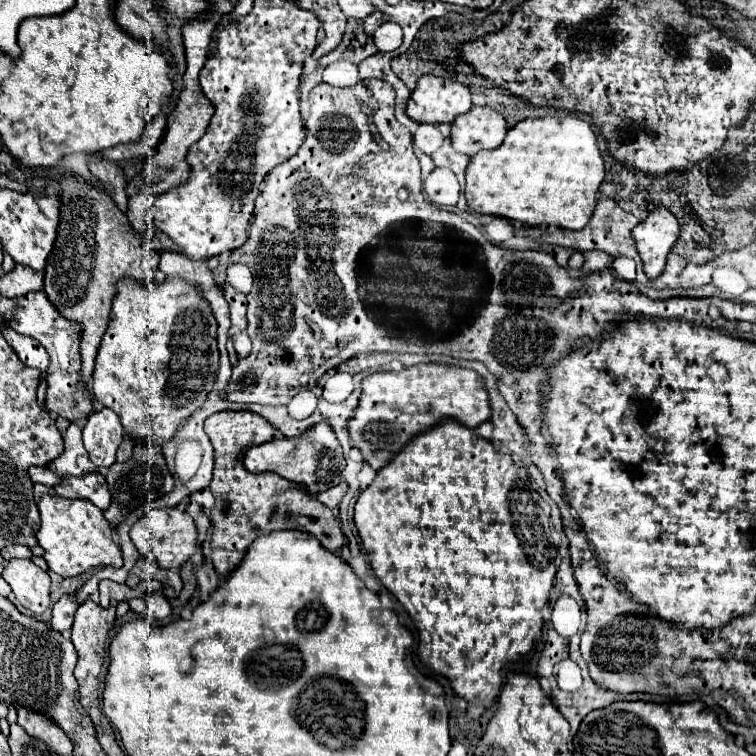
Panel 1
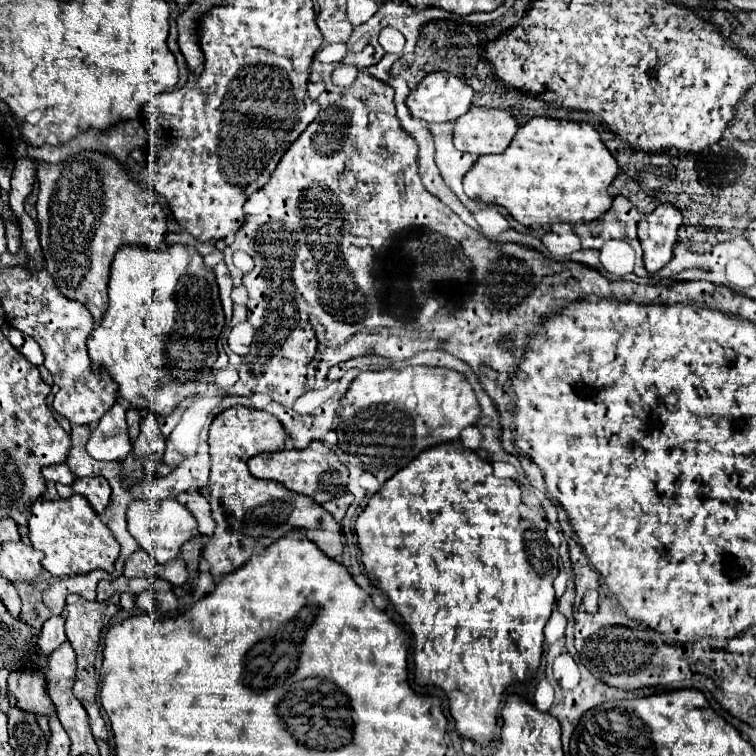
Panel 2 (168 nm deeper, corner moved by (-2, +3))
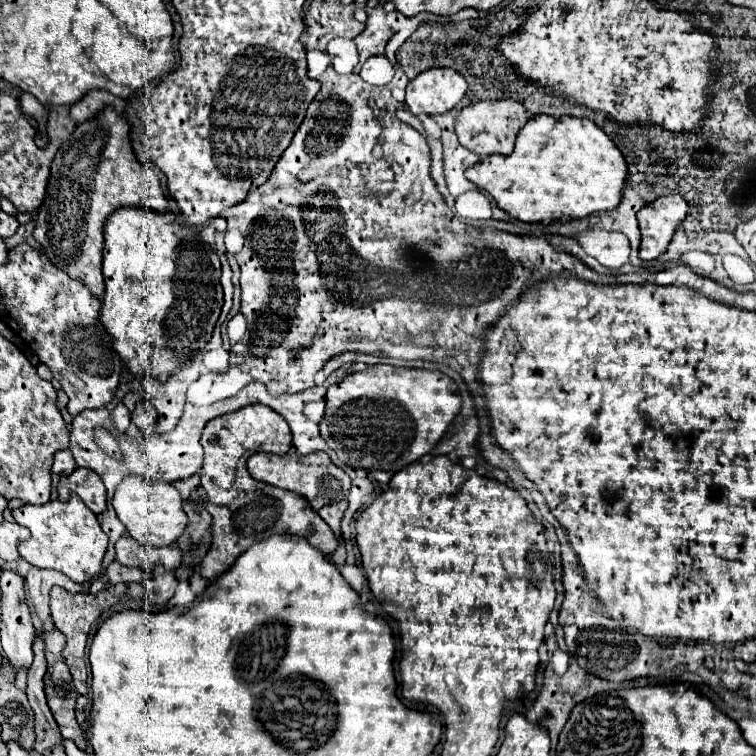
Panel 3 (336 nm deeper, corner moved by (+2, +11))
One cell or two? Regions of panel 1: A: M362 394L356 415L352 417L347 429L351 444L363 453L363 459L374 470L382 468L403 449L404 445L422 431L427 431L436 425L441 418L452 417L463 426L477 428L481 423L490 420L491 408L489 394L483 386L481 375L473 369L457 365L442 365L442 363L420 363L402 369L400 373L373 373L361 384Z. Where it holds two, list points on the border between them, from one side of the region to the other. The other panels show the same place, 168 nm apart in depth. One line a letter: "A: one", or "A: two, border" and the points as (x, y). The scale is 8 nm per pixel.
A: one

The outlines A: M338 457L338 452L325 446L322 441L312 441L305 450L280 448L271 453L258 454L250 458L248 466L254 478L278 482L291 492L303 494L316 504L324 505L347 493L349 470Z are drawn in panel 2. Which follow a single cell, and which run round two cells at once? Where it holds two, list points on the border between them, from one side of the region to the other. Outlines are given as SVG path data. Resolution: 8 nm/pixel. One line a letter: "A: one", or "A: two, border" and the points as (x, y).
A: one

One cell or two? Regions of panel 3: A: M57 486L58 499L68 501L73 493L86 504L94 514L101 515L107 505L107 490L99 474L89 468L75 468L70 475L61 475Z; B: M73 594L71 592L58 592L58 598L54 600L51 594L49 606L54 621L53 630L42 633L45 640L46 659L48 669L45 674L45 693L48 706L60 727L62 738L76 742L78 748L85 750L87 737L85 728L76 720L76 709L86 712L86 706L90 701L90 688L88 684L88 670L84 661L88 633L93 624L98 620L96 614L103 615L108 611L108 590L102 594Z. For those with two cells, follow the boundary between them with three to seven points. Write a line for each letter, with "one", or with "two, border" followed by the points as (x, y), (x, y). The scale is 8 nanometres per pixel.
A: one
B: two, border (55, 628), (65, 639), (62, 655), (77, 693), (76, 708)

